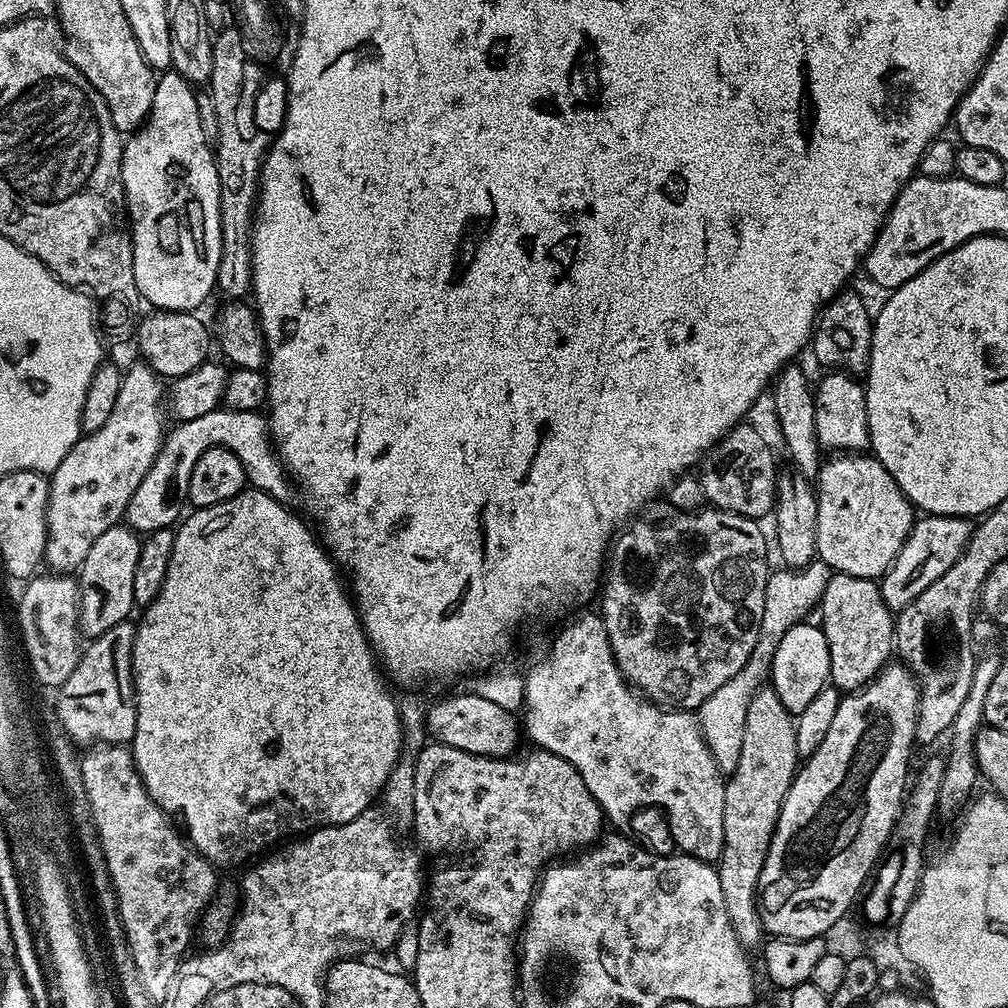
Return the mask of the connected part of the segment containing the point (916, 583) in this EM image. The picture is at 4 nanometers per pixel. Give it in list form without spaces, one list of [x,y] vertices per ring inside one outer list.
[[[921,515],[913,523],[902,550],[898,550],[894,562],[879,581],[886,606],[893,610],[905,608],[914,602],[914,598],[918,598],[918,594],[922,594],[922,590],[926,590],[926,586],[930,586],[930,582],[938,582],[938,578],[942,578],[942,574],[946,574],[946,570],[958,562],[972,537],[973,527],[973,521],[962,516]]]

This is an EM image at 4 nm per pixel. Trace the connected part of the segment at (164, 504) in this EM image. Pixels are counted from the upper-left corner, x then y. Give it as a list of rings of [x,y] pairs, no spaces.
[[[219,406],[201,417],[179,422],[175,427],[173,432],[171,429],[165,435],[146,478],[138,482],[138,490],[134,490],[134,498],[130,498],[128,509],[124,511],[124,520],[133,532],[147,534],[172,528],[181,519],[186,508],[190,474],[198,458],[211,448],[230,450],[234,458],[242,462],[245,481],[255,491],[264,492],[281,502],[288,502],[291,498],[294,484],[280,458],[277,445],[272,443],[267,415],[259,411],[247,412]]]

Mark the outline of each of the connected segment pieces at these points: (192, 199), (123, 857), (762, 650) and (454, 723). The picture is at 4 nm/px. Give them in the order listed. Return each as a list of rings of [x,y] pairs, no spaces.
[[[175,70],[165,71],[157,79],[150,114],[127,137],[122,154],[122,182],[132,234],[136,290],[152,303],[153,309],[166,312],[199,309],[199,304],[216,288],[218,262],[222,254],[218,170],[213,145],[206,134],[202,134],[197,93],[197,89]]]
[[[101,744],[93,747],[91,752],[92,772],[90,768],[84,777],[84,785],[88,791],[88,802],[92,805],[92,819],[96,821],[96,829],[100,835],[103,860],[110,866],[112,881],[120,899],[120,913],[128,935],[128,945],[142,974],[146,994],[150,994],[150,998],[157,1002],[163,1002],[168,997],[168,992],[176,981],[176,973],[179,972],[180,965],[189,951],[188,943],[192,940],[192,932],[194,936],[198,917],[217,893],[217,869],[205,856],[189,845],[178,828],[176,833],[176,828],[172,825],[175,823],[168,813],[163,812],[152,801],[127,747],[119,744]]]
[[[819,558],[811,560],[804,568],[781,567],[779,571],[773,571],[766,582],[766,602],[762,606],[758,642],[754,642],[754,650],[746,666],[742,666],[742,670],[738,670],[734,678],[707,693],[698,704],[700,733],[712,751],[712,757],[716,759],[721,773],[724,774],[732,773],[738,766],[738,754],[742,754],[742,730],[746,730],[746,710],[750,710],[750,698],[754,698],[757,688],[769,679],[778,642],[782,642],[786,630],[801,623],[807,617],[804,615],[819,605],[824,599],[826,586],[834,575],[828,563]]]
[[[469,690],[461,696],[448,696],[437,704],[427,705],[427,735],[435,743],[454,746],[470,754],[508,758],[517,751],[520,736],[522,740],[522,724],[513,713]]]

